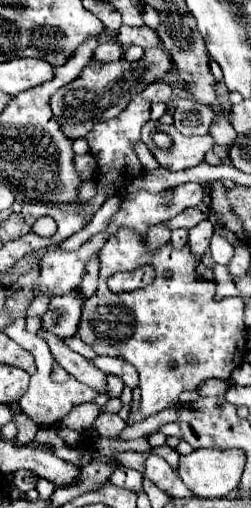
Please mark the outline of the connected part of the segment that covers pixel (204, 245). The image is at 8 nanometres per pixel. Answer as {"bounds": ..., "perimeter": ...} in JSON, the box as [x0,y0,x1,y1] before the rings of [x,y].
{"bounds":[187,220,215,262],"perimeter":[[[203,220],[195,228],[189,230],[189,242],[187,244],[191,248],[191,256],[197,262],[201,262],[205,252],[209,250],[209,240],[211,240],[213,232],[215,232],[215,228],[213,228],[213,224],[209,220]]]}

